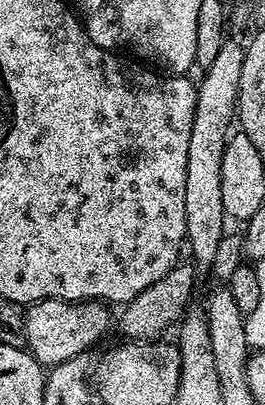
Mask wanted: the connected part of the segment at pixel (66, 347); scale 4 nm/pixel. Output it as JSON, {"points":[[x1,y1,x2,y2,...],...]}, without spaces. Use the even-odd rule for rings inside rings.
{"points":[[48,298,25,310,25,346,42,367,52,368,72,358,80,358,109,330,110,307,104,302,68,302]]}

